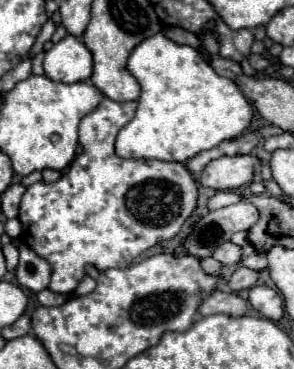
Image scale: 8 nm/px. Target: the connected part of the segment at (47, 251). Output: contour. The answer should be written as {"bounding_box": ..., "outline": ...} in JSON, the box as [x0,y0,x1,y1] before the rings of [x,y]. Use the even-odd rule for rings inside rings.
{"bounding_box":[18,98,198,294],"outline":[[[102,98],[102,102],[98,104],[98,108],[96,108],[94,112],[86,114],[86,116],[82,118],[82,122],[80,122],[80,152],[78,152],[78,156],[74,158],[74,162],[70,164],[68,172],[66,172],[58,182],[52,182],[52,184],[36,182],[36,184],[28,186],[26,192],[24,192],[24,196],[22,196],[20,216],[18,216],[20,222],[22,222],[20,242],[26,244],[28,248],[32,248],[40,258],[44,258],[44,260],[50,264],[50,268],[52,268],[52,280],[50,280],[50,286],[48,286],[48,288],[50,288],[52,292],[72,294],[72,292],[76,290],[78,282],[86,276],[86,266],[88,266],[88,264],[96,266],[100,272],[104,272],[104,270],[108,270],[108,268],[124,268],[124,266],[130,264],[136,256],[140,256],[144,250],[152,248],[152,246],[158,244],[158,242],[164,242],[164,240],[174,238],[174,236],[180,232],[180,228],[182,228],[182,224],[186,222],[186,218],[188,218],[188,216],[194,212],[194,208],[196,208],[196,202],[198,202],[198,184],[196,184],[192,172],[190,172],[184,164],[180,164],[180,162],[160,162],[160,160],[126,160],[126,158],[116,156],[116,152],[114,152],[116,132],[120,132],[120,130],[134,118],[136,106],[138,106],[136,100],[132,100],[132,102],[114,102],[114,100],[110,100],[110,98]]]}

